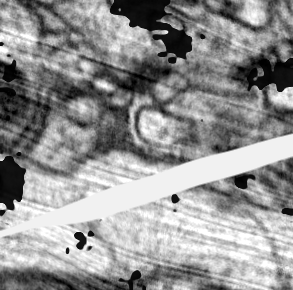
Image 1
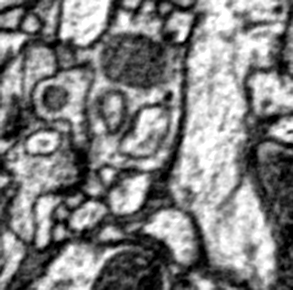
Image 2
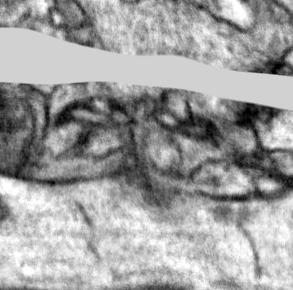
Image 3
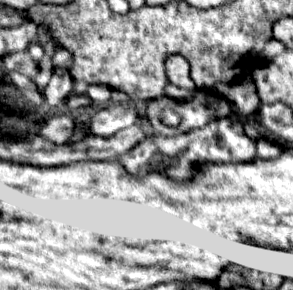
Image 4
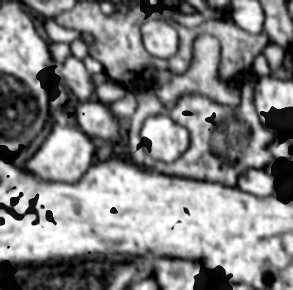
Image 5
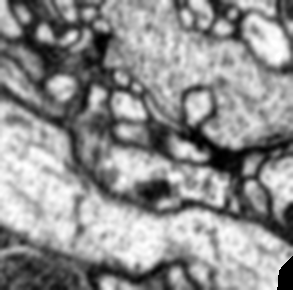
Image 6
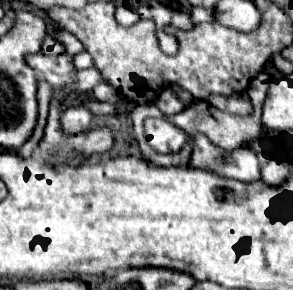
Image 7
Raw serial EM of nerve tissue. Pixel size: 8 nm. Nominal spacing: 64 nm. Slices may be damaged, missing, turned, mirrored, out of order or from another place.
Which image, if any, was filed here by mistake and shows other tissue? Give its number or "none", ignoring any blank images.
none

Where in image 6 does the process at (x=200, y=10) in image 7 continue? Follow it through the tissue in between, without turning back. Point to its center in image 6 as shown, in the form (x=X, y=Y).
(x=222, y=27)

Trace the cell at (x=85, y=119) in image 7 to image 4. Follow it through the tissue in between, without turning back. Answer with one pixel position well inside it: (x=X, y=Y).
(x=59, y=128)

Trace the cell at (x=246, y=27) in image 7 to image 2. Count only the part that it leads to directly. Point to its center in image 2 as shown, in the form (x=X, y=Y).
(x=5, y=44)

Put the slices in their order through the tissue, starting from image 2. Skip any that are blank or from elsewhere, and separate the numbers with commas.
2, 5, 1, 7, 3, 4, 6

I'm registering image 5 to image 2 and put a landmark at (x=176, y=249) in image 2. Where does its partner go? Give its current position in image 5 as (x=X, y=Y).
(x=35, y=166)

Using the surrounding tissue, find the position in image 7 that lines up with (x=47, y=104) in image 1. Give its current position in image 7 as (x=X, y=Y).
(x=49, y=116)

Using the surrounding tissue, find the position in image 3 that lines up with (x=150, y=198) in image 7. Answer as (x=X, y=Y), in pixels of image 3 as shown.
(x=148, y=215)

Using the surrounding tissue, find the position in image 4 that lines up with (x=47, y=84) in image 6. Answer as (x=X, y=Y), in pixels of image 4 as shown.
(x=30, y=138)

